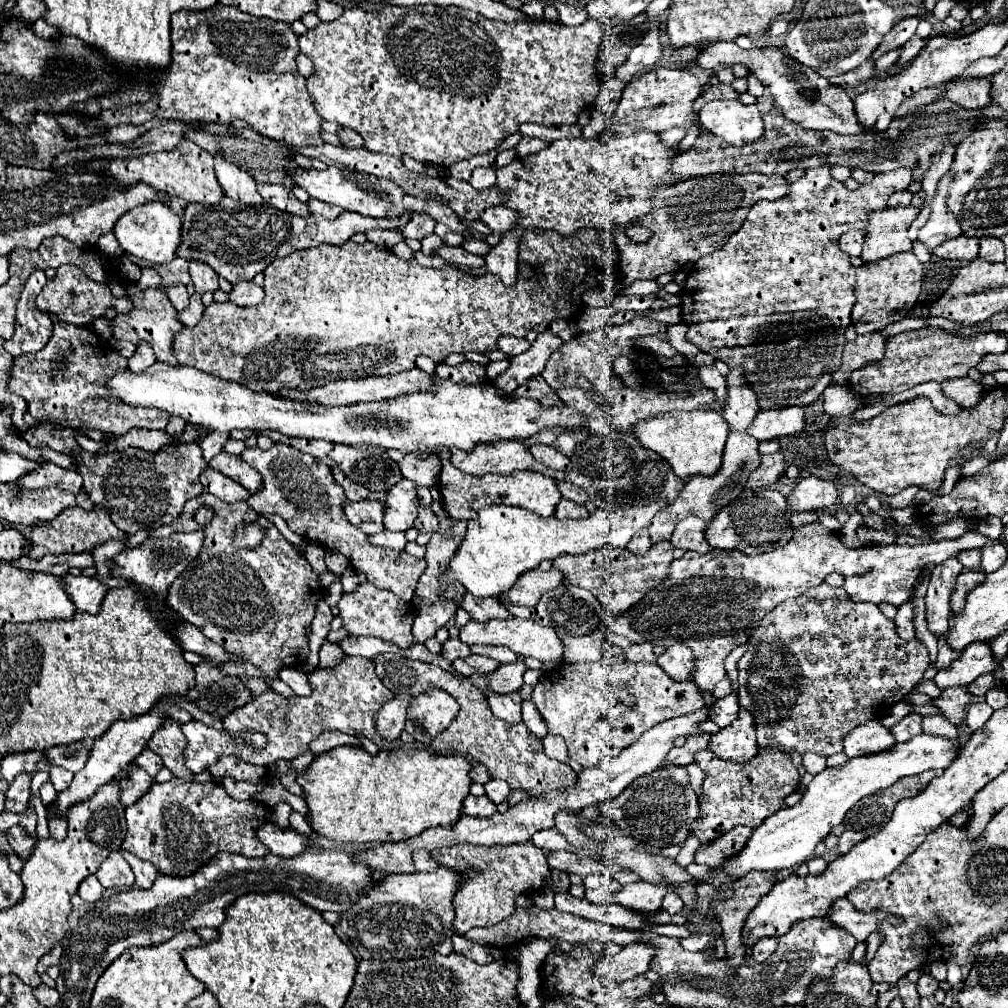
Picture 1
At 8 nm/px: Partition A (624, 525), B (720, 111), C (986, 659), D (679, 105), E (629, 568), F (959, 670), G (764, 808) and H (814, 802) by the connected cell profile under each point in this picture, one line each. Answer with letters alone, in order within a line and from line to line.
A
B
C F
D
E
G
H

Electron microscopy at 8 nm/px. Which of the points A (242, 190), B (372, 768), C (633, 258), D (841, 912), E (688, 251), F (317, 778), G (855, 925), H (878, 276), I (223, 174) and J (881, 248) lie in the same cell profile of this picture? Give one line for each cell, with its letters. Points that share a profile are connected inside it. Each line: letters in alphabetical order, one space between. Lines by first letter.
A I
B F
C E
D G
H
J

